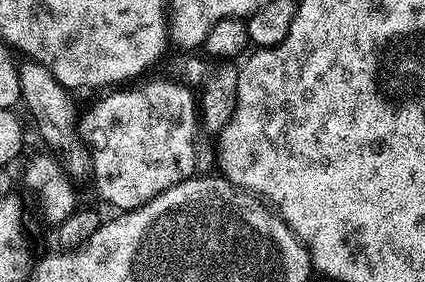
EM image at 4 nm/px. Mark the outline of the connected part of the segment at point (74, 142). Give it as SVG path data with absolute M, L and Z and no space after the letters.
M24 60L19 63L20 70L20 102L32 113L36 121L36 130L45 142L47 149L52 152L61 150L64 153L63 163L69 175L77 176L89 169L90 158L85 152L82 139L78 133L78 109L73 91L67 90L57 78L40 62Z

